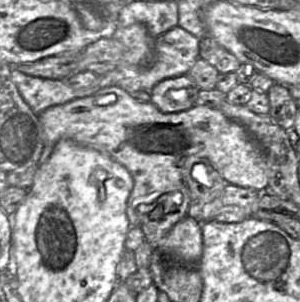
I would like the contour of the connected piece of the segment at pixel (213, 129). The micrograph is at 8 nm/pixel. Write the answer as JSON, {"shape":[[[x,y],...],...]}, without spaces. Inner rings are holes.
{"shape":[[[120,87],[103,88],[93,95],[51,106],[41,112],[39,120],[43,128],[43,149],[40,164],[50,155],[53,146],[60,140],[69,139],[80,145],[98,150],[124,166],[132,175],[134,186],[127,201],[134,213],[142,204],[142,197],[175,185],[186,185],[186,170],[196,164],[206,164],[228,183],[264,192],[268,184],[265,153],[240,123],[227,118],[219,109],[195,104],[188,110],[177,113],[162,113],[151,102],[140,102]]]}

